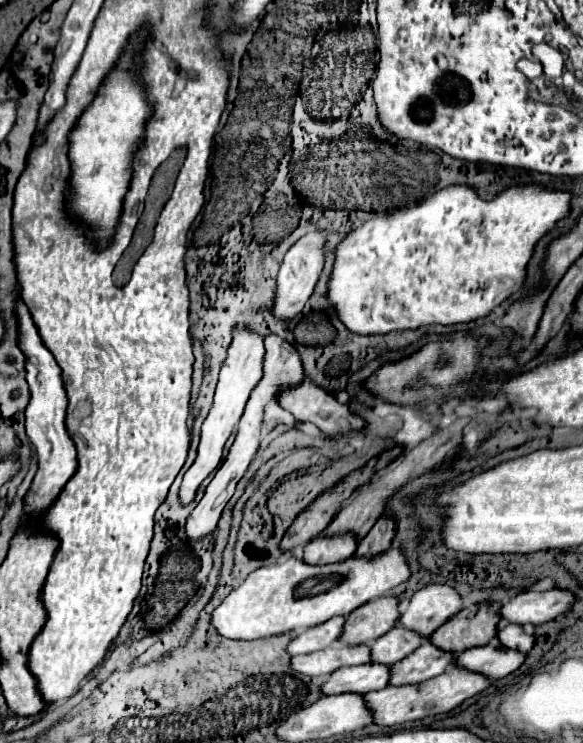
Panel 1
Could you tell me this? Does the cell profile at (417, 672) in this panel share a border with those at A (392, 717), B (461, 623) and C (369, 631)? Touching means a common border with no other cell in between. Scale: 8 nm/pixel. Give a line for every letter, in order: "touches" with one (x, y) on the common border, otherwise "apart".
A: touches (422, 681)
B: touches (441, 648)
C: apart

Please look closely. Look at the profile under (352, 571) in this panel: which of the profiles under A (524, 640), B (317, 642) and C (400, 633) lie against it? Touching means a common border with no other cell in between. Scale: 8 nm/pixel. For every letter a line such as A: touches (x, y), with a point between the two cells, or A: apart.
A: apart
B: touches (322, 622)
C: apart

